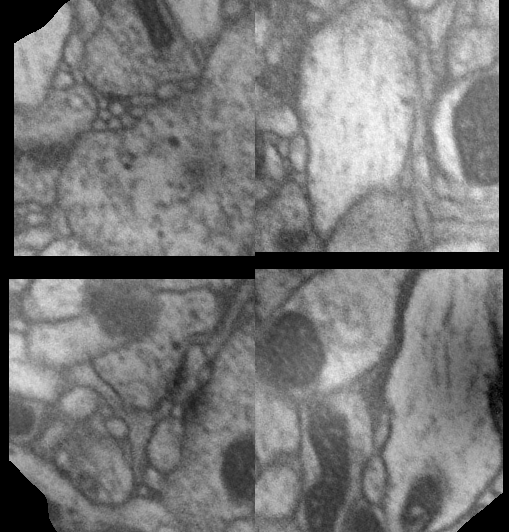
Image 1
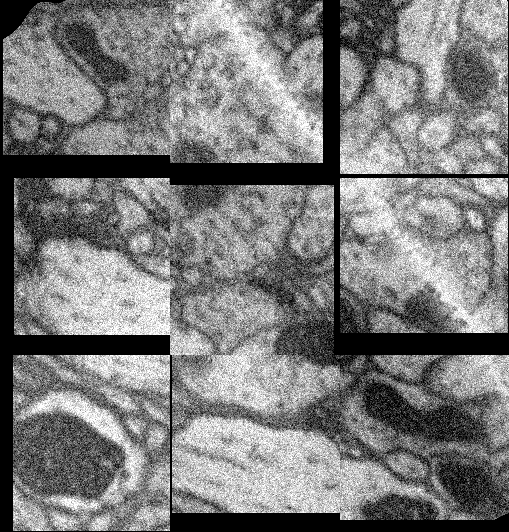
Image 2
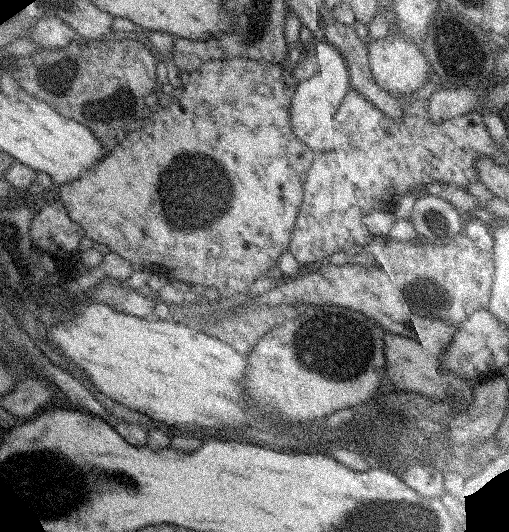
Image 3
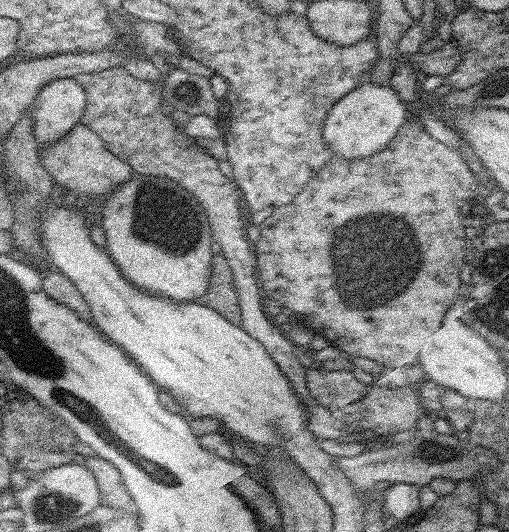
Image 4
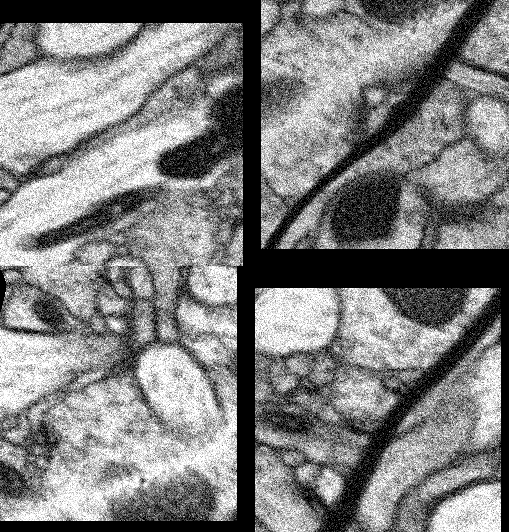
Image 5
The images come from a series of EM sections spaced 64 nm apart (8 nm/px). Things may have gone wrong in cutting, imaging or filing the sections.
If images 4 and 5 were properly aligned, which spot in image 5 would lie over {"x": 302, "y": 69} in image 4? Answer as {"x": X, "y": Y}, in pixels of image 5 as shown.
{"x": 272, "y": 74}

